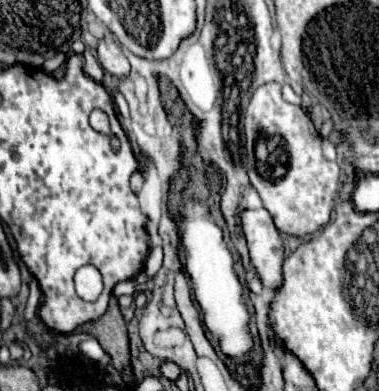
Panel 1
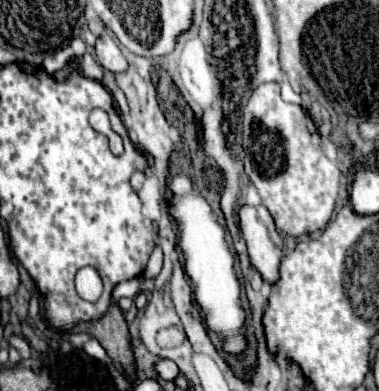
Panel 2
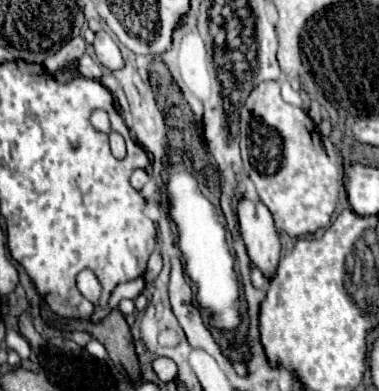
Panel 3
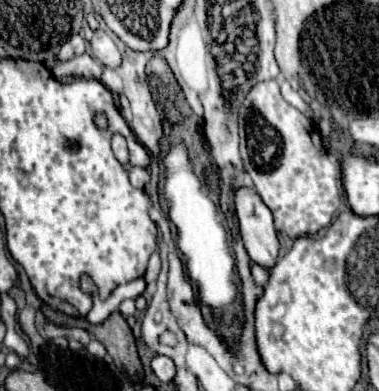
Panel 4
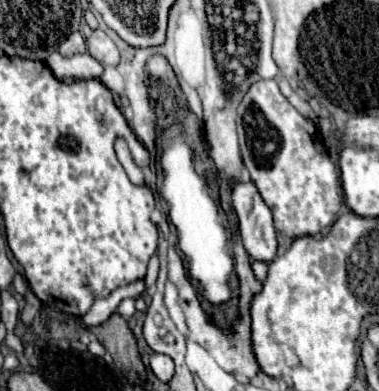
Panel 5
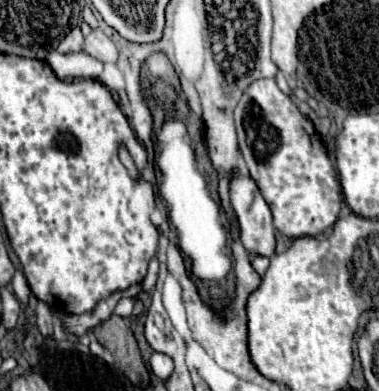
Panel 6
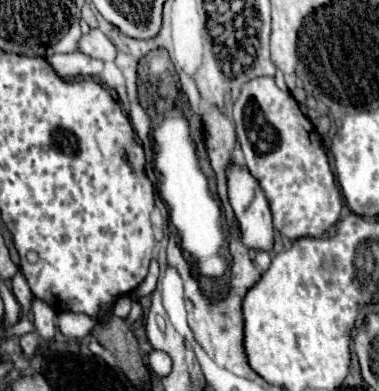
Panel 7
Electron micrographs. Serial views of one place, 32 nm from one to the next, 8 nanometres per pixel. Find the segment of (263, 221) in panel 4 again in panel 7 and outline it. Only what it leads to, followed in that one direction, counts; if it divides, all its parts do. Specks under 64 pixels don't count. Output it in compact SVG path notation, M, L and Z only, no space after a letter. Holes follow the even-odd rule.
M228 164L226 168L226 184L228 184L228 200L232 204L232 210L240 222L240 232L242 232L242 242L248 248L254 250L272 250L274 244L274 228L272 228L272 216L268 208L268 200L264 198L264 192L260 184L256 184L256 178L242 166L238 164Z

